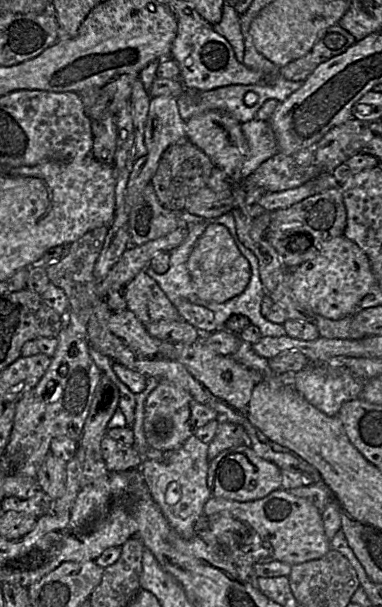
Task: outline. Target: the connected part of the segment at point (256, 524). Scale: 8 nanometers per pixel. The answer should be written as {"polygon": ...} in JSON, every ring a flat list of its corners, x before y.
{"polygon":[[278,489,266,497,247,502,238,502,212,496,204,505,204,515,224,515,248,523,248,536,254,543,268,551,268,558,291,566,319,559,330,550,321,511,305,498,297,497,284,489]]}

